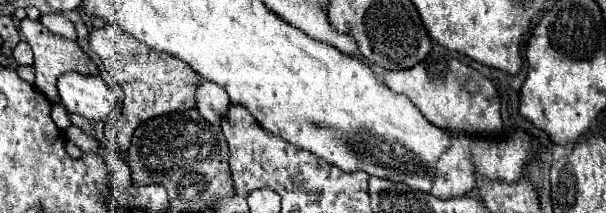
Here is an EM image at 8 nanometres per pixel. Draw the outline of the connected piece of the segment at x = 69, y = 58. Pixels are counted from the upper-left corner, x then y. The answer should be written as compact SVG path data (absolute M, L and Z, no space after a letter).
M24 18L24 20L20 22L20 32L22 32L24 40L26 40L26 42L32 46L32 50L34 50L36 88L38 88L50 102L60 102L56 86L56 80L58 80L60 74L64 74L64 72L78 72L78 74L86 74L86 76L96 76L96 74L98 74L96 64L88 58L88 54L86 54L74 40L68 40L68 38L64 38L64 36L52 34L46 26L42 26L40 22L28 20L28 18Z

